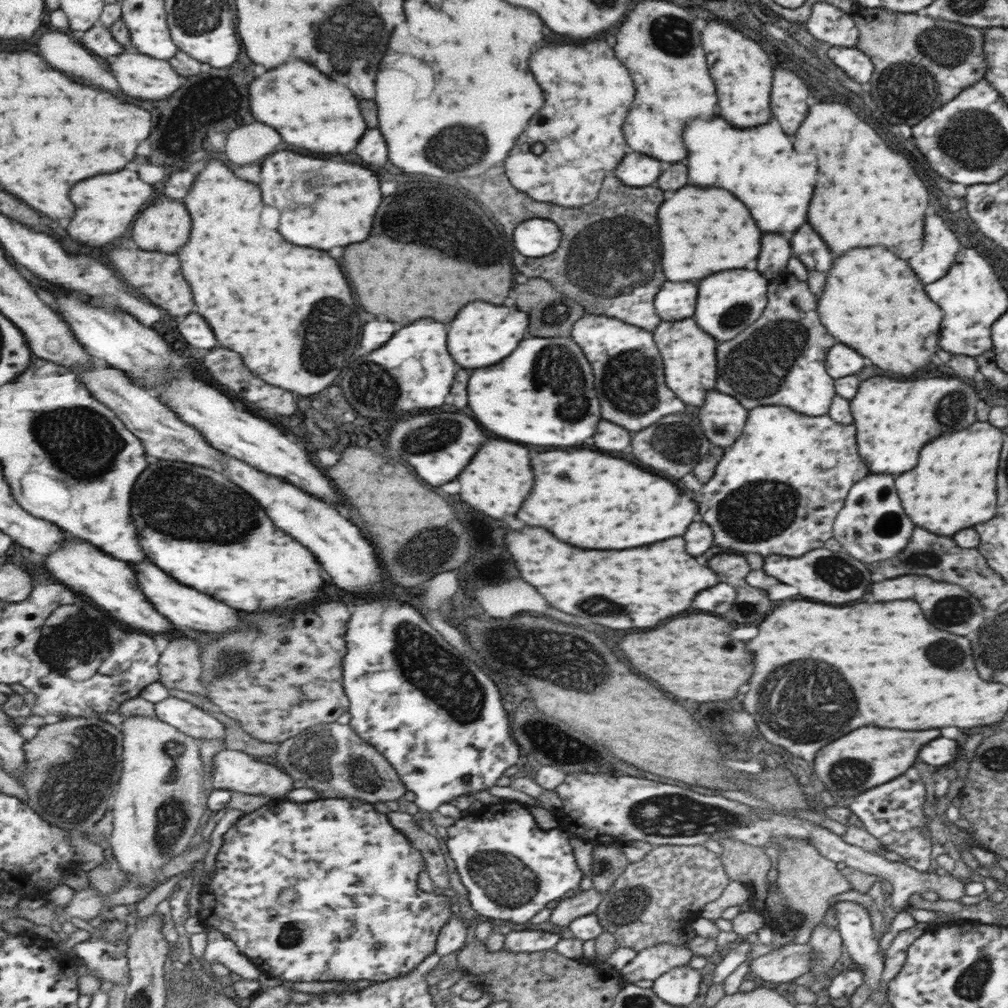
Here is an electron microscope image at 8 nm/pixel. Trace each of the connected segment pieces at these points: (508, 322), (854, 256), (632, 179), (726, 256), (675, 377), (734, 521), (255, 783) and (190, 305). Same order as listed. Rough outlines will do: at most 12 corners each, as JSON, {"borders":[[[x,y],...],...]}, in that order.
{"borders":[[[471,302],[449,326],[451,358],[485,368],[515,350],[527,314]],[[881,246],[833,260],[819,318],[881,370],[939,350],[941,310]],[[631,152],[613,174],[625,186],[655,182],[661,162]],[[719,188],[659,210],[669,282],[745,268],[761,232]],[[691,318],[663,322],[667,386],[689,406],[713,390],[715,340]],[[751,410],[695,492],[717,546],[823,548],[853,424]],[[243,750],[215,754],[211,788],[283,800],[295,778]],[[111,252],[125,280],[173,316],[195,312],[175,254]]]}

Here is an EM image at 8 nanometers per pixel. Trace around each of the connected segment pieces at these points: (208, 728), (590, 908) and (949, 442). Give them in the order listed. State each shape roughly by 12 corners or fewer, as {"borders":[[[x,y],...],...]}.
{"borders":[[[187,700],[159,702],[157,718],[197,738],[227,742],[227,724]],[[595,888],[561,900],[549,916],[555,926],[569,926],[593,914],[603,900]],[[977,422],[899,474],[909,520],[953,536],[997,508],[1003,430]]]}

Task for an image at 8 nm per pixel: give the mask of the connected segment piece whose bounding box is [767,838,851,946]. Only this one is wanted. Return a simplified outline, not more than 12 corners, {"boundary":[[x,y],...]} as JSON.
{"boundary":[[805,840],[767,848],[775,886],[805,916],[791,944],[805,946],[835,894],[851,890],[835,862]]}

